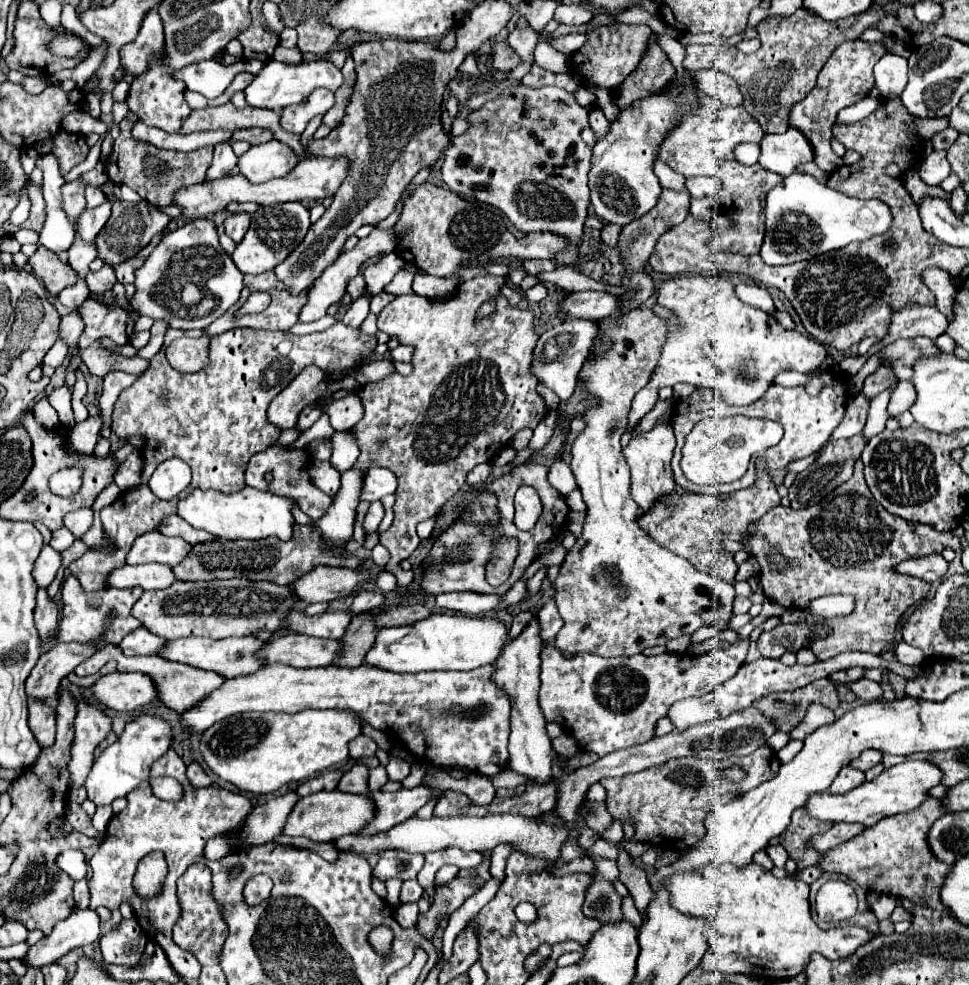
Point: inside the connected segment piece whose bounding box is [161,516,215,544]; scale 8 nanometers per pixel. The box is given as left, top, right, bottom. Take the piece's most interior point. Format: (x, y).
(174, 526)

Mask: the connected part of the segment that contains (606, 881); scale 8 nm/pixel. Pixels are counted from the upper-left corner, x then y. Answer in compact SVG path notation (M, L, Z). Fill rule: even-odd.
M607 858L595 860L595 874L591 874L591 884L587 886L583 902L583 914L587 918L595 918L601 924L617 924L625 920L621 912L621 896L613 886L617 878L617 862Z

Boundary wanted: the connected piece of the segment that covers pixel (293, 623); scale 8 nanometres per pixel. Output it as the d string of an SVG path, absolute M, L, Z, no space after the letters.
M293 610L293 614L285 618L285 628L297 634L307 634L317 638L335 638L335 640L345 636L349 624L351 624L351 612L345 612L345 610L323 612L317 616L305 616L301 610Z

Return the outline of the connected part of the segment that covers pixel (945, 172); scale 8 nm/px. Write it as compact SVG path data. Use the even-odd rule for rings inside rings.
M931 152L931 154L923 158L923 164L919 166L919 174L921 174L921 180L939 186L951 174L951 168L945 158L945 152ZM931 154L935 154L937 158L931 158ZM923 172L927 172L927 174L923 174Z

